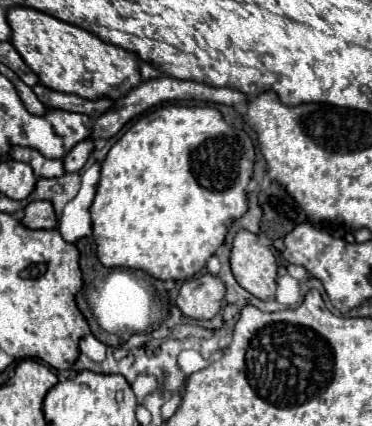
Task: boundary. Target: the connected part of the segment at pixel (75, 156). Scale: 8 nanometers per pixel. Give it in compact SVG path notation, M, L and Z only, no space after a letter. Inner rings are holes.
M85 139L81 143L77 143L65 157L63 157L63 167L67 173L73 173L73 171L81 171L89 153L93 149L93 139Z

